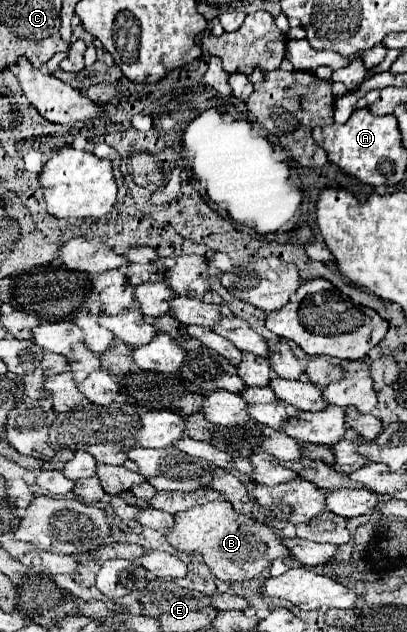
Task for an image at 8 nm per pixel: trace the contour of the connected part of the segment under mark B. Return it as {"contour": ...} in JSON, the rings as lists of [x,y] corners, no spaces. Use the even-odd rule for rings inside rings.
{"contour":[[[207,502],[185,512],[177,512],[173,518],[173,528],[165,532],[167,542],[179,552],[201,554],[203,562],[219,580],[251,580],[257,578],[275,558],[291,558],[289,550],[281,544],[279,534],[249,516],[237,514],[229,502]]]}

